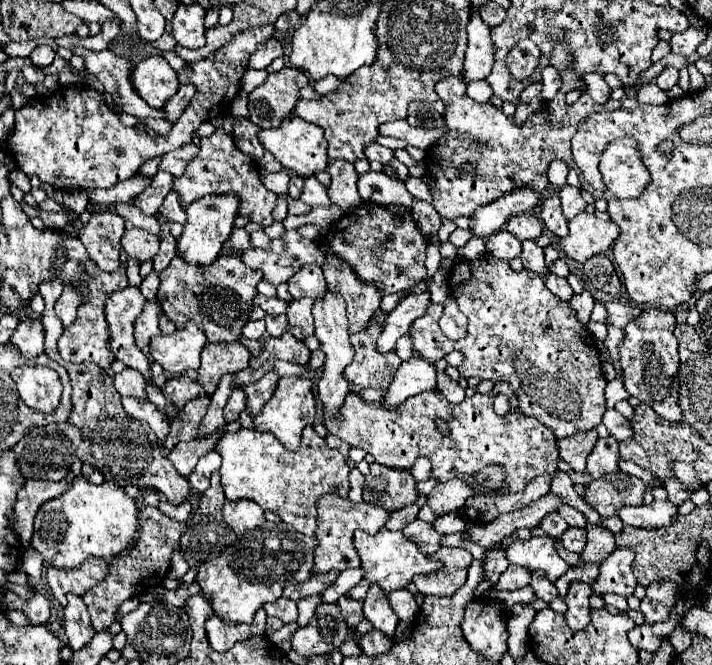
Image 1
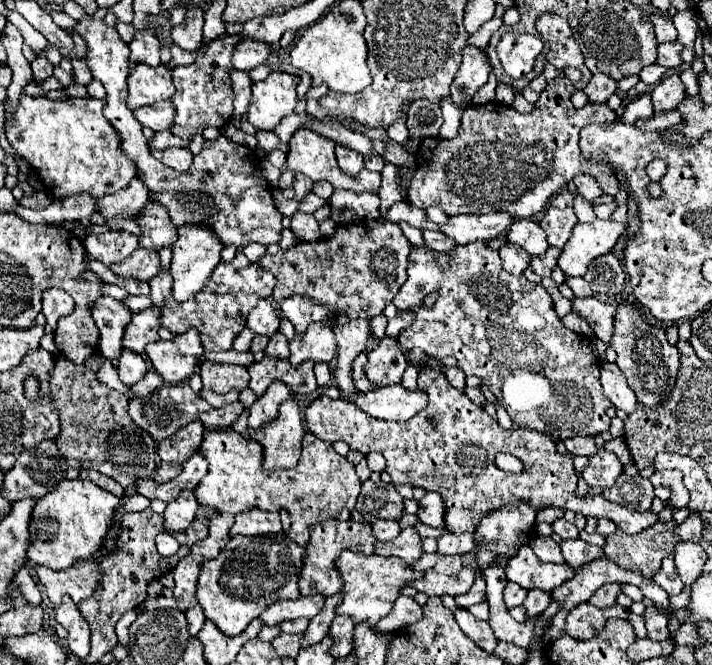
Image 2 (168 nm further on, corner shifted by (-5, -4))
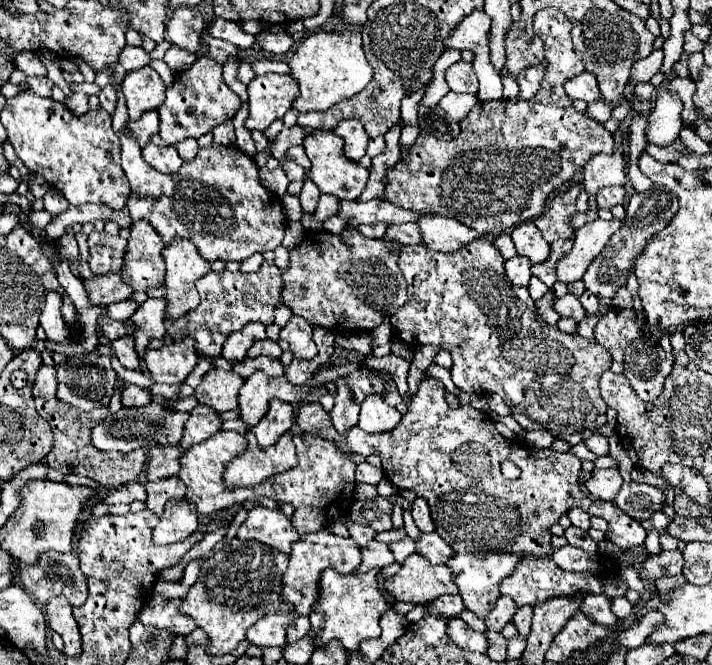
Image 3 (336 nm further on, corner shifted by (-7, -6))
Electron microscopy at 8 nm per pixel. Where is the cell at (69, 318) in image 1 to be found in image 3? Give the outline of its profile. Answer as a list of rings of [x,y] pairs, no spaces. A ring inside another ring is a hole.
[[[50,291],[46,295],[46,307],[40,315],[40,325],[46,331],[46,337],[50,341],[66,341],[68,339],[68,325],[64,323],[62,315],[60,315],[60,307],[62,307],[62,295],[58,291]]]

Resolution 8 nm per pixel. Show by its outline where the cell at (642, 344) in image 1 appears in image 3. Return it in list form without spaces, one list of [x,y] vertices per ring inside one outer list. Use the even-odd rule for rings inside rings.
[[[610,309],[594,327],[594,335],[596,341],[600,345],[604,345],[614,361],[620,361],[624,365],[624,375],[628,377],[632,389],[636,391],[636,395],[648,403],[656,401],[662,393],[664,381],[672,371],[674,365],[674,355],[666,353],[660,347],[658,337],[646,337],[644,329],[636,325],[636,315],[632,309]]]

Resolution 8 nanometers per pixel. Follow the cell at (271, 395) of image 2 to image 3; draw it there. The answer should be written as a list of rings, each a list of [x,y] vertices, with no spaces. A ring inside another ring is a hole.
[[[272,399],[268,413],[256,427],[252,427],[252,433],[256,435],[260,447],[268,447],[274,445],[280,439],[280,435],[284,435],[292,427],[292,423],[294,423],[292,405],[280,399]]]

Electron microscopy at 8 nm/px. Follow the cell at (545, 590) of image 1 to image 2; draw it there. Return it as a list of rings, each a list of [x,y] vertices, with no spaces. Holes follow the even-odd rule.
[[[540,589],[528,591],[528,595],[526,595],[524,603],[522,603],[522,607],[526,609],[526,619],[528,621],[536,619],[548,605],[550,605],[550,595],[548,593],[542,593]]]

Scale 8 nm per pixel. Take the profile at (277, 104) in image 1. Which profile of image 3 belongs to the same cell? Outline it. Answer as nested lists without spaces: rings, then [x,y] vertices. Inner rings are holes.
[[[266,73],[262,77],[254,77],[248,83],[250,115],[244,125],[258,131],[268,129],[276,119],[286,115],[296,97],[298,85],[290,75]]]

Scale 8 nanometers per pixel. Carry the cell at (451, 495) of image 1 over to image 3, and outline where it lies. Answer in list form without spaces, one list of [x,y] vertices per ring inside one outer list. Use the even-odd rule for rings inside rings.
[[[418,497],[412,503],[412,517],[414,517],[414,521],[416,521],[416,525],[418,525],[418,529],[422,533],[434,531],[434,523],[432,523],[432,517],[430,517],[430,511],[428,511],[428,501],[426,499],[420,499]]]

